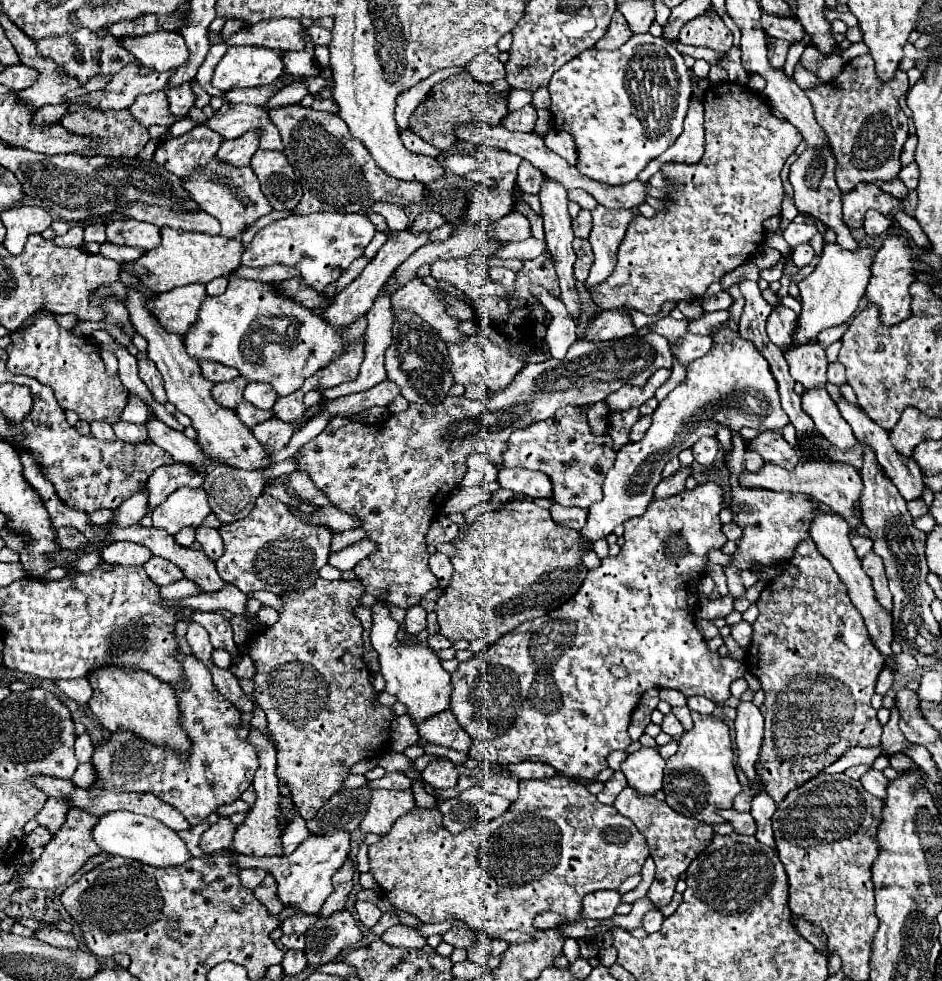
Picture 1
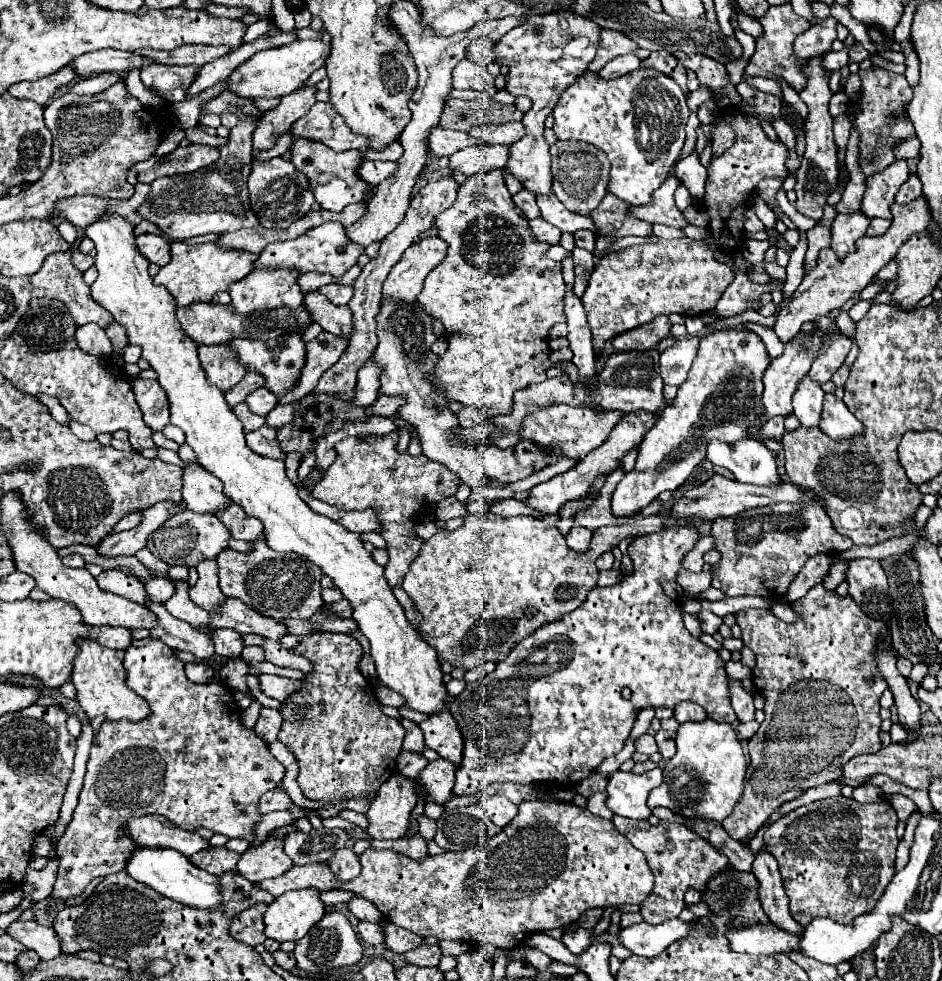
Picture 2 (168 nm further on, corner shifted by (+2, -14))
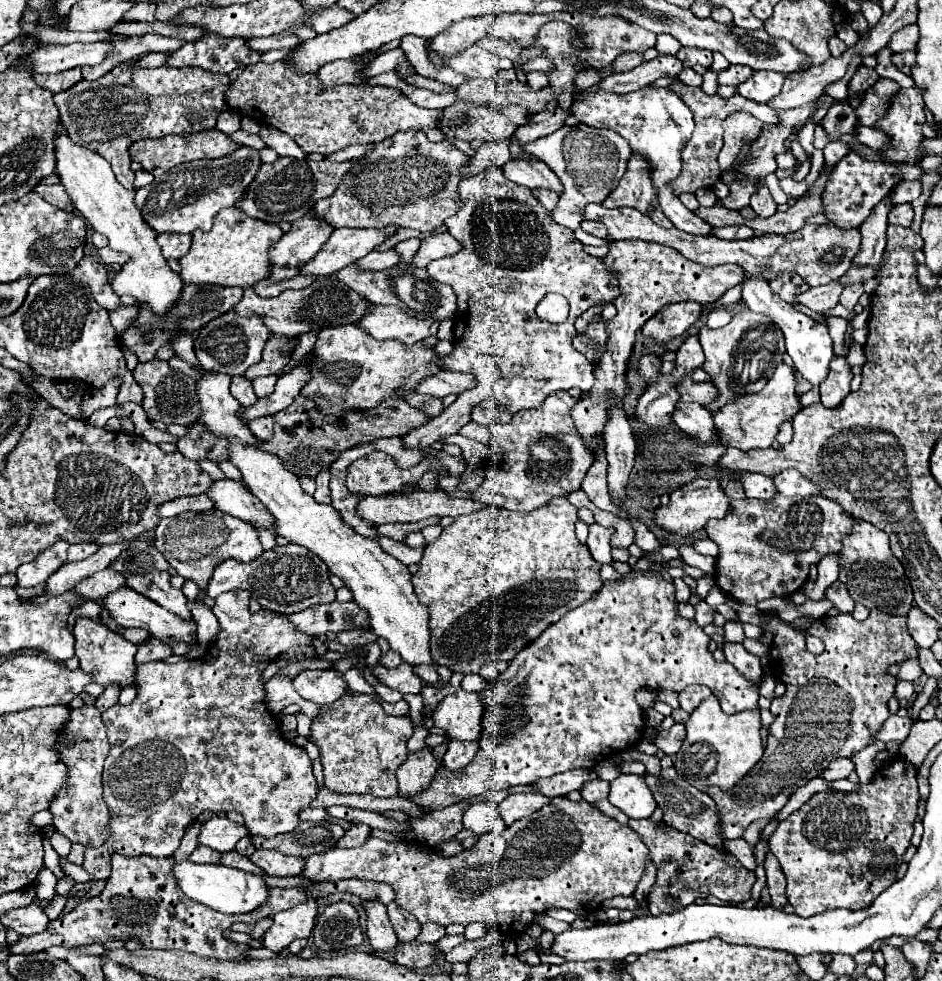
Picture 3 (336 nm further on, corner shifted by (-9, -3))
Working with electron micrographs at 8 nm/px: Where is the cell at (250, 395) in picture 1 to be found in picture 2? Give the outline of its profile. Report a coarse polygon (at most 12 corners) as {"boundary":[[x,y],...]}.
{"boundary":[[267,388],[251,392],[245,402],[257,416],[277,406]]}

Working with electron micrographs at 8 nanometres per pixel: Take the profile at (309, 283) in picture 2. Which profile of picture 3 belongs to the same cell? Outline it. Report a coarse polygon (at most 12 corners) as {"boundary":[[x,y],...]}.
{"boundary":[[396,249],[372,251],[356,265],[362,269],[390,269],[400,263]]}

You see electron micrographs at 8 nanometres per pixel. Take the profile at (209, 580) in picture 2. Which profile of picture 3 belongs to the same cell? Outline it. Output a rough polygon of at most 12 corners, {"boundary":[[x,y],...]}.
{"boundary":[[250,592],[218,657],[144,663],[102,713],[114,853],[172,857],[204,811],[290,833],[312,761],[262,671],[306,635]]}

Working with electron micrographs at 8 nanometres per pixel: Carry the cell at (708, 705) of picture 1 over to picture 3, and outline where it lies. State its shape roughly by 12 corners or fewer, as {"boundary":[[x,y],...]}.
{"boundary":[[704,685],[680,691],[680,707],[692,711],[712,695]]}

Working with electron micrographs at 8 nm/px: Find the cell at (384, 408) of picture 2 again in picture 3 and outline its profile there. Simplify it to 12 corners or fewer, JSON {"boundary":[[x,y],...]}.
{"boundary":[[440,371],[418,383],[418,393],[446,397],[474,387],[470,373]]}

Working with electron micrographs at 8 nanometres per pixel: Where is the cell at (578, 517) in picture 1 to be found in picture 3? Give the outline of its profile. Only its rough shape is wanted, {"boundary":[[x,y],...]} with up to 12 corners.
{"boundary":[[590,527],[588,549],[594,561],[612,563],[610,537],[614,529]]}

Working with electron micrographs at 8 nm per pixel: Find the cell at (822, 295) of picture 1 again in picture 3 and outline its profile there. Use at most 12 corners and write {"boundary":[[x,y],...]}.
{"boundary":[[792,367],[712,413],[712,445],[770,447],[800,411]]}

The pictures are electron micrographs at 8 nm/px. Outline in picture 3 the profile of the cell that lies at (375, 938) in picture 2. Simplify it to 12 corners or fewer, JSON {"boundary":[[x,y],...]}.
{"boundary":[[394,901],[388,919],[398,941],[414,941],[420,923]]}

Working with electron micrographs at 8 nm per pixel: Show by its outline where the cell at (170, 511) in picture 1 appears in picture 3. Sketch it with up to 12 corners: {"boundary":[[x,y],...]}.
{"boundary":[[218,509],[162,519],[156,547],[204,601],[226,559],[254,561],[258,533]]}

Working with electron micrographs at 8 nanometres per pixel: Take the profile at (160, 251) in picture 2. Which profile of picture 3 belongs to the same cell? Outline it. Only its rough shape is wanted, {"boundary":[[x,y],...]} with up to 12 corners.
{"boundary":[[162,233],[158,245],[164,259],[180,259],[192,245],[192,235]]}

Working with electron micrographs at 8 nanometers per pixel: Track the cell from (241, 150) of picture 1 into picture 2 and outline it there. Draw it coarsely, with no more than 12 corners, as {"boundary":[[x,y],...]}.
{"boundary":[[315,86],[283,96],[253,132],[253,150],[277,138],[315,104]]}

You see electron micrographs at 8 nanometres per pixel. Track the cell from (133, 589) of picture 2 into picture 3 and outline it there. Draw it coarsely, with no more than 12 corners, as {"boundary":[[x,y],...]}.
{"boundary":[[114,569],[94,573],[74,587],[86,601],[102,601],[120,589],[124,577]]}

